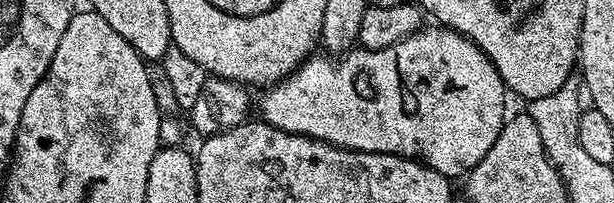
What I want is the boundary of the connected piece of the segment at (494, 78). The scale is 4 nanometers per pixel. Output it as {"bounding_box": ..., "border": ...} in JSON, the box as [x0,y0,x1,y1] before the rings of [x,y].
{"bounding_box":[261,25,508,177],"border":[[[426,25],[421,31],[412,33],[404,41],[393,43],[384,49],[375,51],[351,49],[337,61],[321,54],[315,54],[307,59],[289,78],[269,86],[261,92],[261,95],[263,94],[261,122],[272,125],[281,131],[287,131],[290,135],[307,135],[325,143],[334,143],[337,147],[345,147],[347,151],[375,151],[385,155],[402,155],[405,159],[419,159],[426,166],[436,169],[447,177],[465,176],[469,173],[484,157],[484,153],[488,153],[488,149],[492,149],[492,141],[496,141],[496,137],[500,137],[500,129],[508,115],[506,86],[502,83],[500,73],[496,73],[496,65],[492,65],[488,56],[471,39],[464,37],[458,31],[451,31],[450,28],[441,25]]]}

